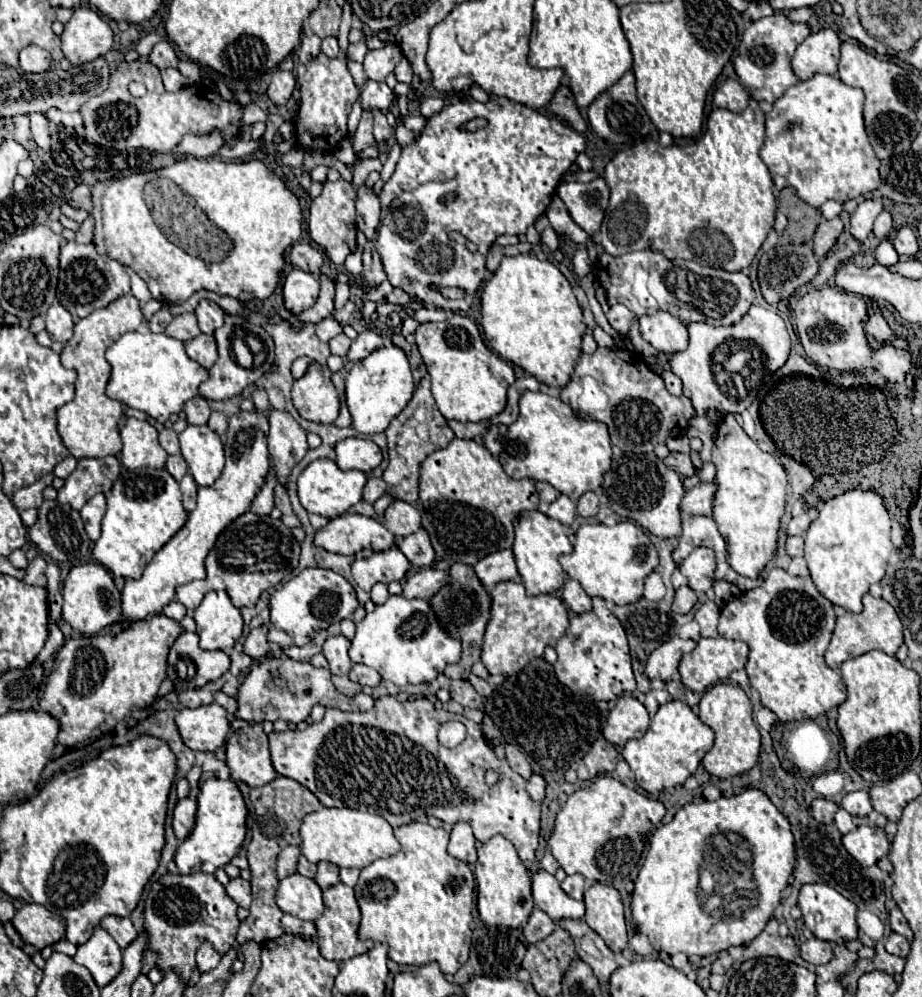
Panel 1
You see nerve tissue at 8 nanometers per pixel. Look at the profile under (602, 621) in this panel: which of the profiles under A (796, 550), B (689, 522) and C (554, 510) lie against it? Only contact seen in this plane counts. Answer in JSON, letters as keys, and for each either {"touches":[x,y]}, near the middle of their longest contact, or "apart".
{"A":"apart","B":"apart","C":"apart"}

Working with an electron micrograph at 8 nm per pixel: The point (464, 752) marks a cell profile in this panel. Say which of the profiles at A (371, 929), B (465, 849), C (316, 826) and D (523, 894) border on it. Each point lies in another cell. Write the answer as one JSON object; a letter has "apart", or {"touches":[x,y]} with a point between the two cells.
{"A":{"touches":[407,823]},"B":{"touches":[470,828]},"C":{"touches":[363,811]},"D":{"touches":[510,842]}}

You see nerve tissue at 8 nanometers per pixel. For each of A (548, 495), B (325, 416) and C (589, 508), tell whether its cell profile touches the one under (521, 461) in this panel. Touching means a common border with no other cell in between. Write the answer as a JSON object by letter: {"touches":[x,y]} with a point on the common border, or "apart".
{"A":{"touches":[548,484]},"B":"apart","C":{"touches":[585,492]}}

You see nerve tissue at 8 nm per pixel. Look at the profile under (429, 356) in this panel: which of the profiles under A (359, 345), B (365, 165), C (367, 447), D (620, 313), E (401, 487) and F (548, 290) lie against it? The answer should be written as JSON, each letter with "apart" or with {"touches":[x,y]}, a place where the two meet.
{"A":"apart","B":"apart","C":"apart","D":"apart","E":{"touches":[435,400]},"F":{"touches":[491,348]}}

